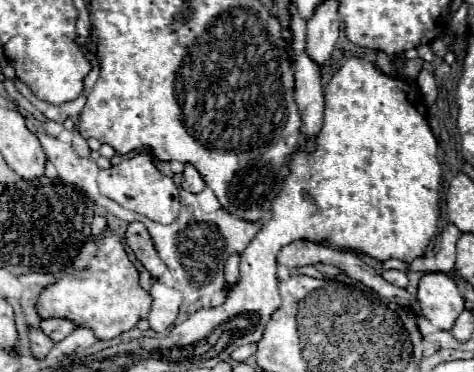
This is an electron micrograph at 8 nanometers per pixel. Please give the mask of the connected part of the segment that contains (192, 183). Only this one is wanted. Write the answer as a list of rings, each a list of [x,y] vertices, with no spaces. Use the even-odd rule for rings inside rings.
[[[184,163],[184,171],[182,171],[182,187],[190,193],[198,193],[202,191],[206,185],[200,177],[200,173],[190,165],[190,163]]]

